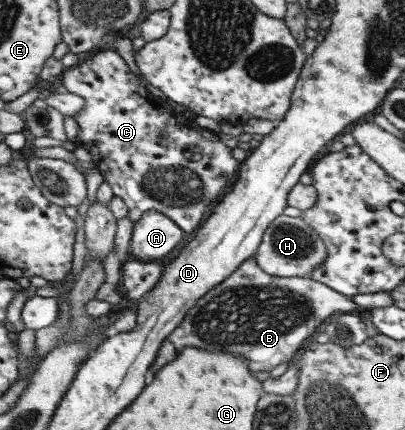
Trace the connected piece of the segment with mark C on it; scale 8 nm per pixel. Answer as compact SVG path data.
M105 49L103 52L100 52L99 55L95 55L95 59L89 59L89 61L85 61L80 65L76 64L74 67L68 68L66 72L62 74L62 77L62 85L69 93L76 93L86 99L86 106L73 117L79 127L76 143L88 149L94 155L94 165L100 170L103 179L109 183L114 195L126 201L128 205L128 216L134 223L137 223L143 217L143 214L155 210L163 212L167 217L175 220L175 223L178 223L179 227L181 227L183 231L186 231L188 236L197 233L198 229L201 228L201 223L203 223L203 217L205 217L205 215L209 217L213 213L215 207L222 202L222 199L225 198L227 193L231 193L231 189L235 187L235 183L238 181L241 162L233 157L231 147L222 142L220 138L221 134L213 133L213 131L209 131L209 129L199 127L194 119L189 119L187 116L177 113L168 103L162 102L154 97L140 82L137 75L131 72L131 69L129 69L127 63L125 63L125 59L123 59L115 49Z

